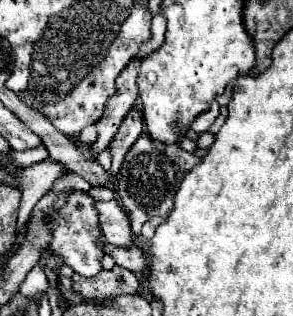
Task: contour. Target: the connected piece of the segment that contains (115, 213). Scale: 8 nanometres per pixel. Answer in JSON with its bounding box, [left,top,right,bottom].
[97,199,133,247]

